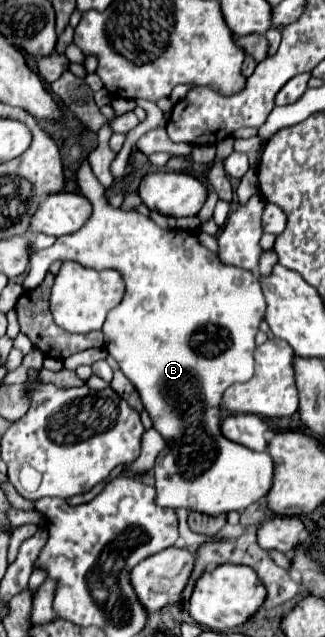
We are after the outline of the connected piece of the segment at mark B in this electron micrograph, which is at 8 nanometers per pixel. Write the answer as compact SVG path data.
M89 162L81 164L77 182L93 206L89 220L75 234L61 236L51 248L39 250L31 256L29 274L25 276L23 288L31 290L39 286L47 274L47 268L55 260L73 260L93 270L111 268L123 276L125 296L119 306L107 314L103 324L105 350L117 360L123 374L135 384L143 406L153 418L155 430L159 430L169 444L169 448L159 454L153 468L157 492L155 504L161 508L185 508L189 512L201 512L209 516L219 516L231 510L243 512L249 504L255 504L267 496L273 480L273 460L267 452L253 452L241 444L229 442L221 434L219 404L223 392L231 384L247 382L253 376L255 334L267 308L259 278L249 270L219 262L219 256L207 250L199 242L199 236L191 230L165 230L139 212L125 212L121 208L109 206L105 188L91 172Z

